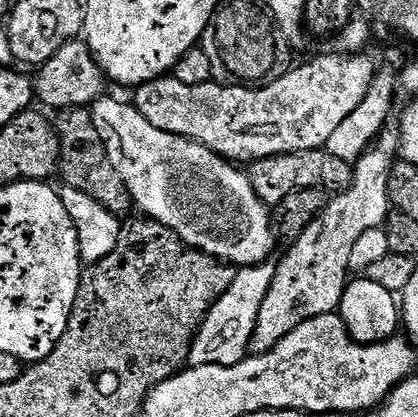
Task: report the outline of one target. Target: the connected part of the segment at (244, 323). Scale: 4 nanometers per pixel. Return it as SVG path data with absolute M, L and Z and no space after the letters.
M260 264L242 267L236 273L233 284L211 306L195 340L191 345L191 366L232 366L248 357L251 337L257 328L261 304L275 279L275 266Z

